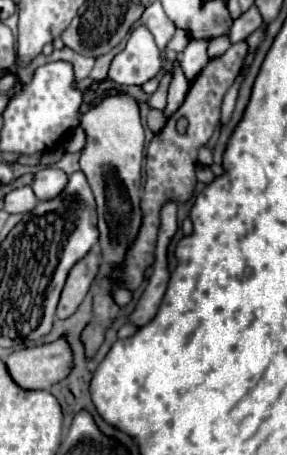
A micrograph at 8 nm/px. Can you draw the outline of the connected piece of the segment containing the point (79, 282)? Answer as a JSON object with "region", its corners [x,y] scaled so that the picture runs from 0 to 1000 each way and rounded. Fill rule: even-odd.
{"region":[[[307,556],[293,569],[279,569],[244,604],[237,604],[237,618],[223,626],[223,640],[216,640],[216,653],[209,653],[209,666],[202,666],[202,701],[237,701],[265,679],[272,670],[286,666],[286,657],[300,653],[328,609],[341,600],[341,565],[328,556]]]}

